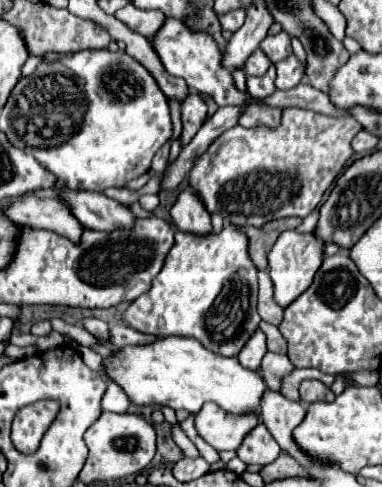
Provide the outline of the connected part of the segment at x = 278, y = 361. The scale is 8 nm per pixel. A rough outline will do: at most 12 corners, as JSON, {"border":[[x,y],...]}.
{"border":[[266,353],[262,377],[280,389],[280,379],[294,369],[286,355]]}

